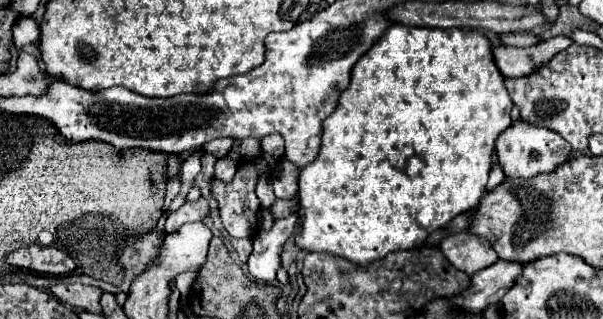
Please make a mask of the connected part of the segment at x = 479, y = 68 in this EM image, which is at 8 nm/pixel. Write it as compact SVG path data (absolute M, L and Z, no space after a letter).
M391 24L383 36L361 56L361 60L351 70L351 84L343 92L337 102L335 112L323 122L323 146L321 156L305 172L299 174L299 202L301 202L301 228L295 234L295 242L299 248L309 252L329 252L343 258L353 260L355 264L367 264L379 258L385 258L389 252L397 250L411 250L421 246L423 240L437 228L445 226L459 214L473 210L487 186L489 170L491 170L491 156L495 148L497 136L511 126L511 108L513 102L505 88L505 78L499 72L493 60L493 46L485 34L477 30L465 28L417 28L417 26L403 26Z

